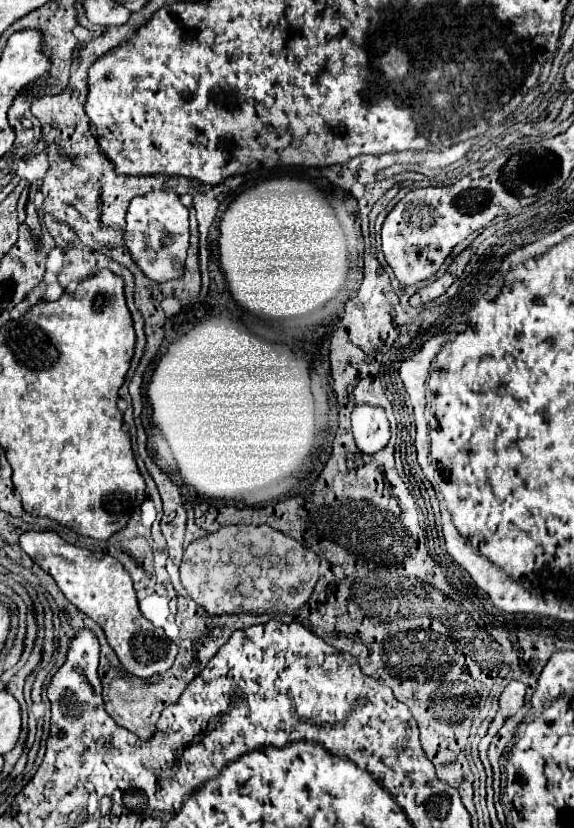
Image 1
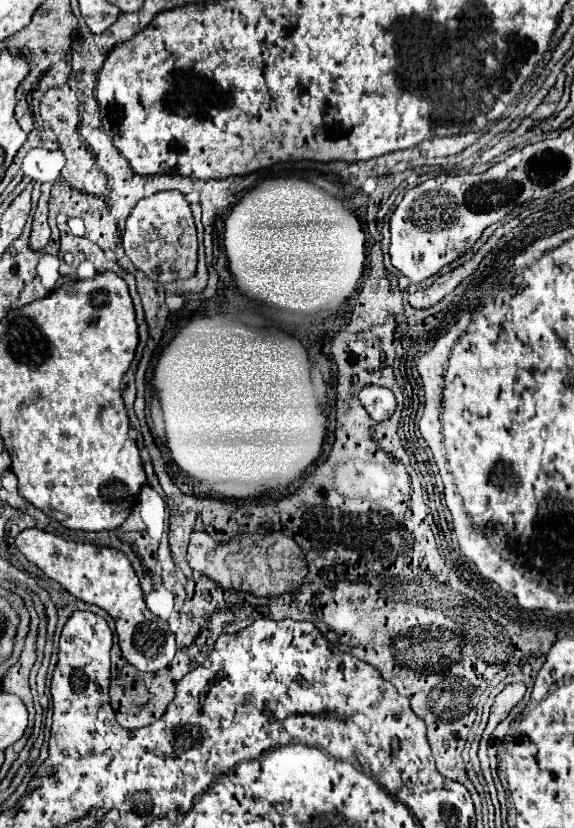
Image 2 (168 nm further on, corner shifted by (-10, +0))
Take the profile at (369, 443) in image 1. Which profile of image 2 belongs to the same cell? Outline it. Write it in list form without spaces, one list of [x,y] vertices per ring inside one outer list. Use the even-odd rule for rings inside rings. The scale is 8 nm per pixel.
[[[366,385],[360,391],[360,401],[366,407],[368,415],[376,423],[388,419],[394,413],[394,409],[396,409],[394,393],[390,389],[386,389],[386,387],[378,387],[378,385]]]

